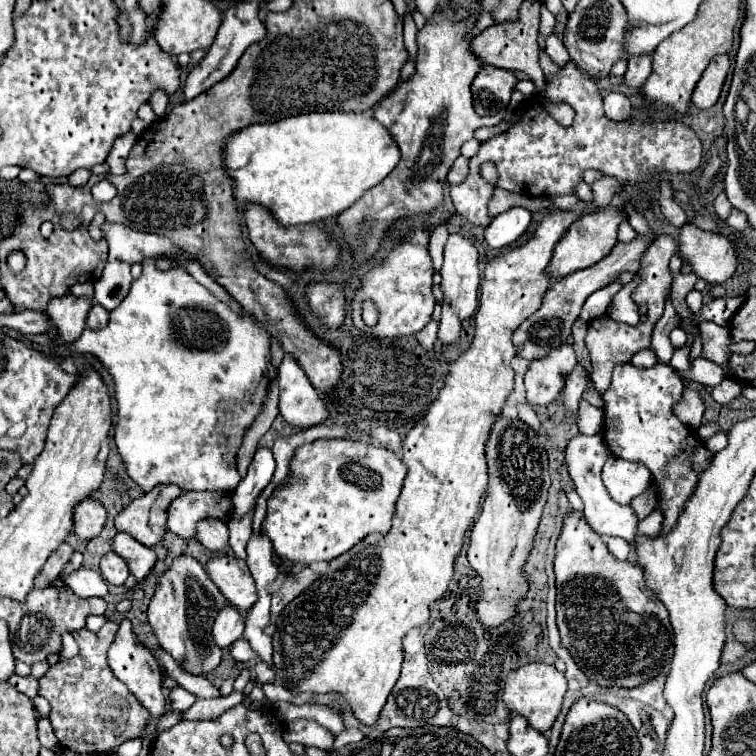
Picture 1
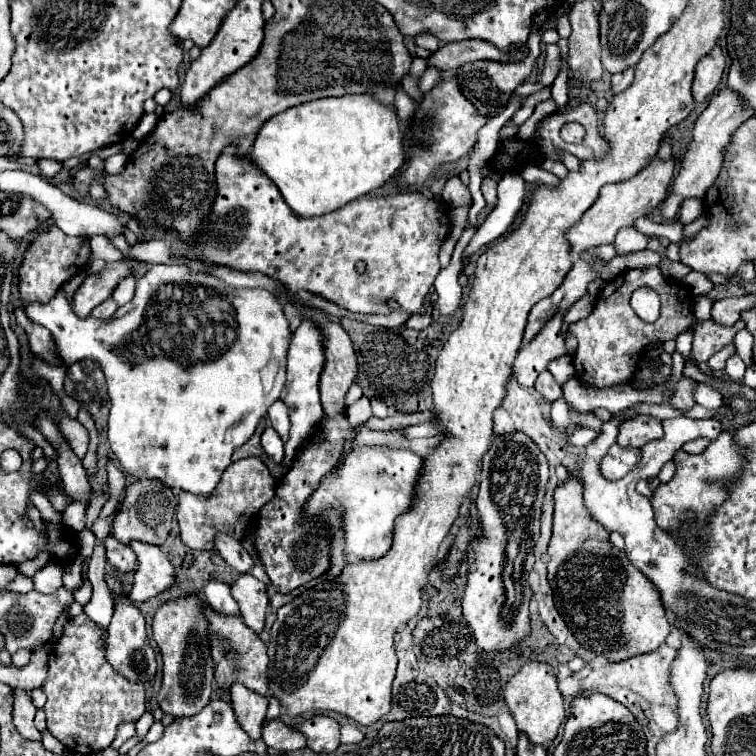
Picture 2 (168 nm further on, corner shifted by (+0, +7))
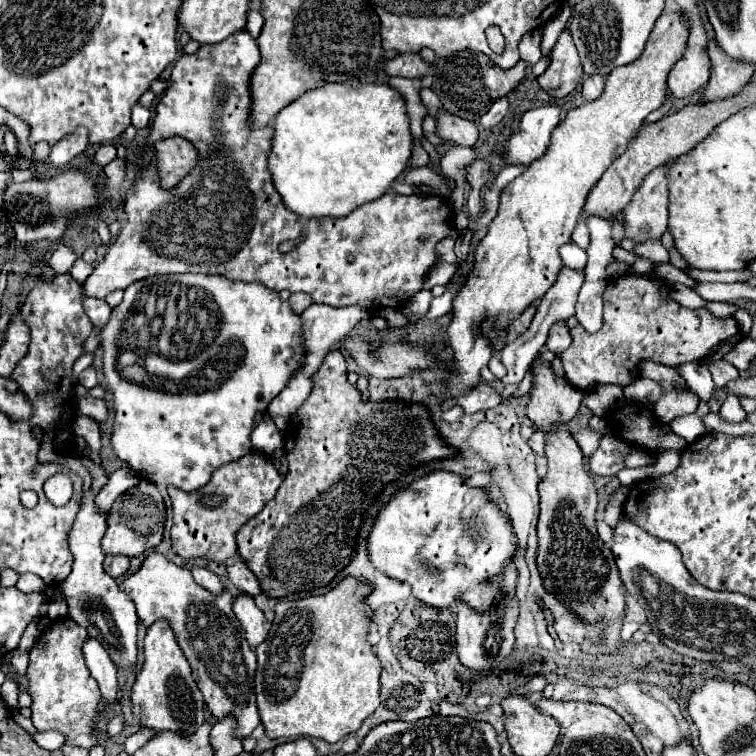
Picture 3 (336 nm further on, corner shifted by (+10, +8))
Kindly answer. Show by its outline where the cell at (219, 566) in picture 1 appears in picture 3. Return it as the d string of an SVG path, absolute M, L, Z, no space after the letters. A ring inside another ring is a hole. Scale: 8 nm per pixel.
M240 592L234 598L232 610L234 610L236 618L240 620L244 632L246 632L246 642L250 646L258 646L260 642L264 642L264 638L268 634L268 628L270 628L270 622L266 622L264 612L254 604L254 598Z

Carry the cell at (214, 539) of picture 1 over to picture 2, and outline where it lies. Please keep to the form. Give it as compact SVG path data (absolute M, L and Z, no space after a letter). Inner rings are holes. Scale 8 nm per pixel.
M218 535L216 537L216 551L222 555L222 559L240 575L250 573L250 569L254 567L254 559L252 555L242 547L240 541L236 541L230 535Z

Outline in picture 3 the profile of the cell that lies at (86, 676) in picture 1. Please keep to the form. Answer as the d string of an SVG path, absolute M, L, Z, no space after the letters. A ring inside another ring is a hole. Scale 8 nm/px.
M68 618L54 620L48 632L40 634L38 642L29 652L26 677L30 682L28 694L32 696L32 722L40 732L56 730L64 734L66 746L92 748L98 740L98 720L102 716L104 698L96 678L92 678L84 654L82 642L88 632L80 624Z

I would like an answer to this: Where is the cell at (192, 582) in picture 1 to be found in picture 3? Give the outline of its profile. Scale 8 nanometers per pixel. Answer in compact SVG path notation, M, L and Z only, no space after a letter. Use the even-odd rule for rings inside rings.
M158 620L154 622L144 638L144 666L136 678L136 684L132 688L132 710L134 714L140 718L140 726L148 726L154 728L156 732L162 730L172 730L180 736L192 736L200 724L204 722L204 698L202 692L198 690L194 676L192 676L192 668L184 656L184 652L180 650L180 646L176 644L176 636L168 624L168 620Z

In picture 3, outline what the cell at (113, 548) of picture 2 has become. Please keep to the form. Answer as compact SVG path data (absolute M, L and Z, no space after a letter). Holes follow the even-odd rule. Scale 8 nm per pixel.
M110 554L110 556L106 556L106 560L104 560L104 570L106 570L110 576L114 576L114 578L118 578L118 576L126 574L128 566L130 566L130 560L128 560L128 556Z

